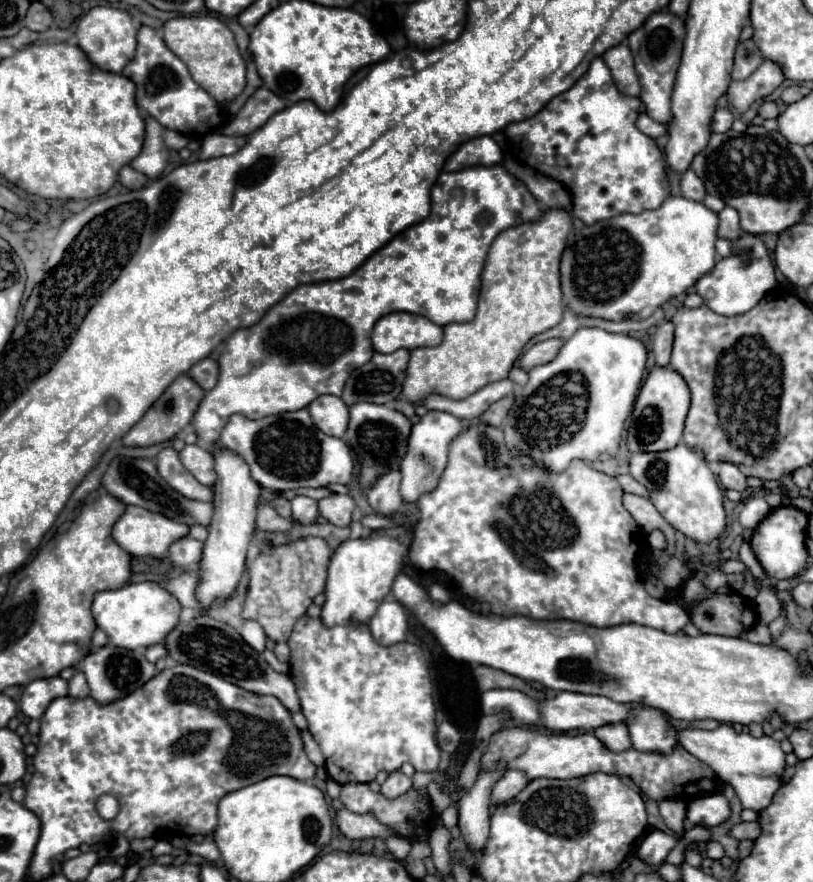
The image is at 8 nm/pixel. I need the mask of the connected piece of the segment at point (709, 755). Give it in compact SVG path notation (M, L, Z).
M720 724L716 730L680 730L678 742L696 758L710 764L718 778L730 784L742 806L760 812L770 804L774 792L782 786L782 774L786 768L786 754L772 736L754 738L746 732L736 732L732 724Z

